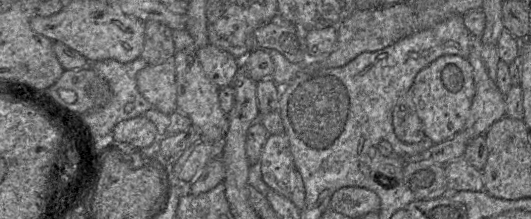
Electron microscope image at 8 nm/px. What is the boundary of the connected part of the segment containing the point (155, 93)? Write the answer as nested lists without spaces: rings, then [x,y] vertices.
[[[173,58],[141,69],[136,75],[136,84],[140,94],[153,108],[167,115],[176,111],[177,86]]]

